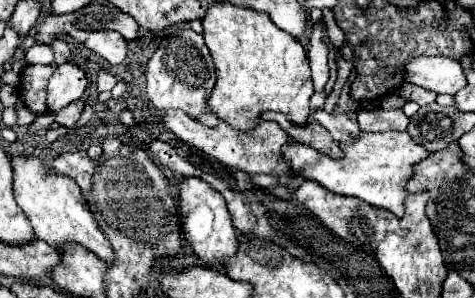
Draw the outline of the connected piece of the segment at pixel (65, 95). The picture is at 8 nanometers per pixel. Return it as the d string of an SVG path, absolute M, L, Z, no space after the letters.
M72 63L60 65L48 81L46 109L50 113L58 113L60 109L68 107L72 101L80 99L86 85L88 85L88 81L80 67L72 65Z

